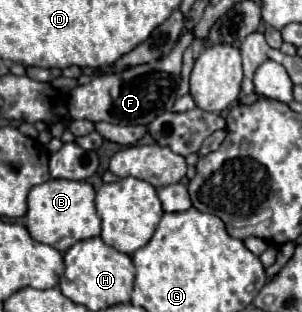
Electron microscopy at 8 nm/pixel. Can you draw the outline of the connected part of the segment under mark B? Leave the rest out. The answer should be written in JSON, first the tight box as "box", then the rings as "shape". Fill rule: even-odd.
{"box":[24,180,100,252],"shape":[[[48,180],[38,184],[28,194],[28,212],[24,216],[24,226],[30,236],[42,244],[66,252],[76,240],[86,240],[100,236],[100,218],[94,208],[94,188],[88,182],[76,180]]]}

